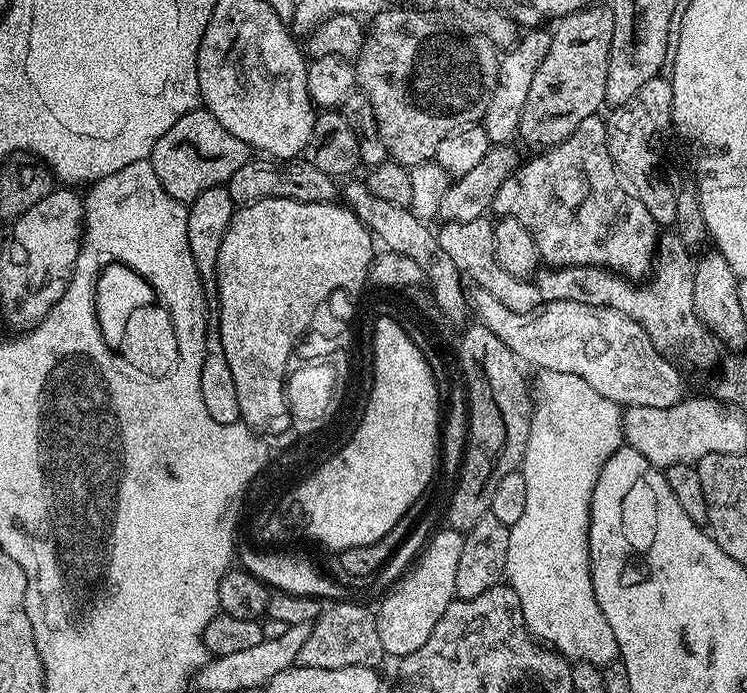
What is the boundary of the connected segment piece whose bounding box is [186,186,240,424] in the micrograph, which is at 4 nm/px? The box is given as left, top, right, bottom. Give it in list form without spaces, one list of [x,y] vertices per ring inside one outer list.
[[[227,187],[202,190],[198,198],[188,205],[188,221],[186,222],[189,238],[190,254],[194,258],[194,266],[198,266],[198,274],[202,282],[202,290],[206,294],[206,358],[200,359],[199,397],[206,414],[219,424],[234,424],[240,420],[238,406],[238,389],[234,387],[234,377],[230,370],[230,362],[226,362],[226,350],[222,350],[220,337],[220,299],[216,285],[216,267],[218,266],[218,250],[222,250],[222,238],[226,238],[226,230],[232,221],[234,205]]]

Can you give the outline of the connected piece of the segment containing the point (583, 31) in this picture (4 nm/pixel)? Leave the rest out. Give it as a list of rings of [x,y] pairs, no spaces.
[[[589,6],[579,12],[571,12],[568,16],[559,17],[555,21],[556,28],[551,29],[552,41],[550,50],[546,50],[546,58],[542,58],[542,66],[534,74],[534,82],[530,82],[530,91],[526,98],[526,106],[522,109],[522,122],[518,133],[519,139],[525,140],[532,150],[547,150],[555,144],[562,143],[585,118],[597,115],[606,104],[606,74],[608,73],[608,55],[614,38],[614,14],[611,7],[595,8]]]

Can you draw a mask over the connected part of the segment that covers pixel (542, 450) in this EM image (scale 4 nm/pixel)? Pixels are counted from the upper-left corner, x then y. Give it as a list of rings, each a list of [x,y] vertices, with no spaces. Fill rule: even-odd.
[[[541,371],[539,376],[540,381],[534,384],[536,393],[532,409],[532,425],[522,465],[526,482],[526,508],[517,524],[508,529],[510,550],[506,550],[506,566],[504,567],[506,583],[518,594],[520,613],[524,615],[524,624],[539,643],[551,648],[553,652],[559,652],[561,657],[567,658],[569,661],[603,666],[609,664],[611,660],[617,659],[620,651],[618,650],[618,638],[614,638],[614,630],[610,630],[610,622],[606,622],[606,614],[602,614],[602,610],[594,598],[594,586],[590,578],[590,562],[588,561],[588,519],[590,518],[594,486],[598,482],[598,474],[602,474],[602,466],[606,466],[606,462],[618,449],[625,447],[624,414],[621,405],[610,402],[610,398],[602,398],[602,394],[598,394],[598,390],[594,390],[594,386],[590,386],[590,382],[586,382],[586,378],[578,378],[578,374]]]

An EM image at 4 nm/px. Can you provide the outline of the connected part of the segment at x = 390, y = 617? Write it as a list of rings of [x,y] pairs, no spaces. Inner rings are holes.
[[[444,526],[441,532],[433,534],[425,543],[422,551],[394,587],[379,601],[378,606],[384,609],[384,620],[388,620],[388,632],[392,632],[392,644],[384,640],[382,646],[389,657],[403,658],[430,638],[438,618],[446,614],[446,606],[456,599],[454,577],[458,574],[458,558],[462,558],[462,546],[465,533],[456,532],[450,526]]]

